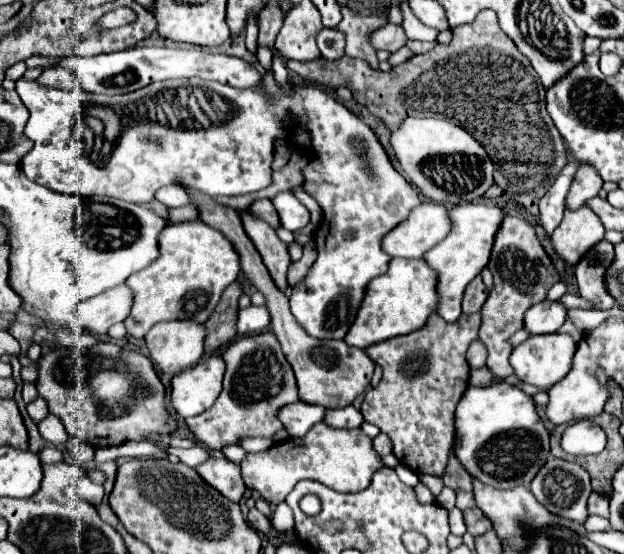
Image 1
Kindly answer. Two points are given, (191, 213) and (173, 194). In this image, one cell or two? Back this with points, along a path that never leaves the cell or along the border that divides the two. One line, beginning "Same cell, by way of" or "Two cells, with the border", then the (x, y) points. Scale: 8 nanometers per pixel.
Two cells, with the border (168, 208), (179, 208), (179, 206), (186, 206), (190, 203)

